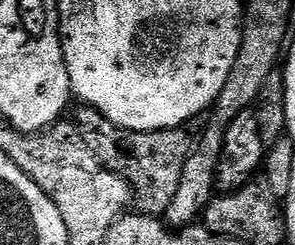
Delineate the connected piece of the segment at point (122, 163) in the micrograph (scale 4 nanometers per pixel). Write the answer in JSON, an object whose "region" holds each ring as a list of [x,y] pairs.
{"region":[[[85,104],[77,108],[76,125],[84,144],[92,148],[92,156],[96,156],[98,163],[108,167],[113,174],[129,184],[137,213],[165,215],[168,204],[172,204],[172,199],[176,197],[184,164],[188,164],[188,156],[194,151],[196,134],[186,126],[177,126],[175,130],[154,130],[150,134],[138,134],[134,130],[121,130],[119,126],[112,124],[112,120],[96,112],[96,108]]]}

